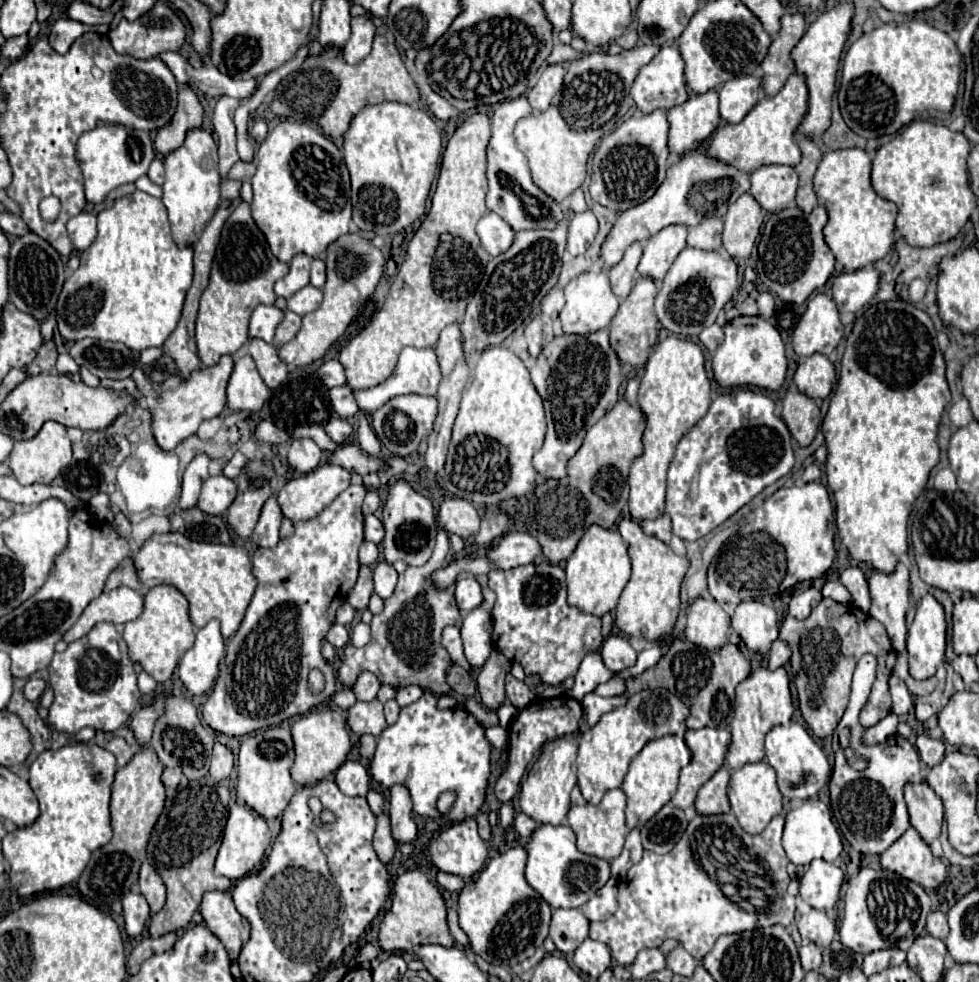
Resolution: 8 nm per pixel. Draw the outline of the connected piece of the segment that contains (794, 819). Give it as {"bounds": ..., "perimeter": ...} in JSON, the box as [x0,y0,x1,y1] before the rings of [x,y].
{"bounds":[782,799,842,867],"perimeter":[[[806,799],[806,801],[802,801],[800,807],[790,809],[786,815],[782,845],[784,845],[788,861],[792,861],[794,865],[806,867],[806,865],[810,865],[812,859],[836,861],[842,853],[842,839],[832,823],[832,815],[830,815],[828,805],[824,805],[818,799]]]}

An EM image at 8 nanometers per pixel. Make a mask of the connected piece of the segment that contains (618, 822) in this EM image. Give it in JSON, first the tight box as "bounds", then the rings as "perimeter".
{"bounds":[568,789,628,861],"perimeter":[[[622,789],[608,791],[598,805],[590,805],[590,803],[572,805],[568,811],[568,825],[578,837],[578,849],[594,857],[604,857],[606,861],[618,857],[624,847],[624,837],[628,833],[624,811],[626,811],[626,795]]]}

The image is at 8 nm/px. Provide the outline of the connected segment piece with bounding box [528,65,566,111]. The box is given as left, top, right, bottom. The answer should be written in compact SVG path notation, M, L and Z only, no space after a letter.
M548 65L542 75L538 77L538 83L528 93L528 101L534 109L544 111L552 103L552 97L562 89L562 79L566 75L566 69L562 65Z

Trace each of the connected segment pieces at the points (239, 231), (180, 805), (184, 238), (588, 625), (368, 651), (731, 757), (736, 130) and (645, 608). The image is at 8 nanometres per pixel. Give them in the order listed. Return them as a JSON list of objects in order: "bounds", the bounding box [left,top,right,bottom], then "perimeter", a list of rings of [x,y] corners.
[{"bounds":[196,201,288,367],"perimeter":[[[240,201],[224,223],[220,245],[210,273],[210,283],[200,297],[200,311],[196,317],[196,345],[198,357],[206,367],[220,361],[222,355],[234,355],[248,339],[248,321],[258,305],[274,305],[274,283],[288,273],[288,263],[280,263],[258,225],[250,215],[250,205]]]},{"bounds":[148,775,230,937],"perimeter":[[[210,775],[168,791],[166,807],[148,841],[148,863],[152,867],[156,863],[156,871],[168,891],[164,909],[150,921],[148,931],[152,937],[186,929],[206,891],[228,891],[230,879],[214,875],[214,859],[222,843],[222,829],[228,815],[226,801],[230,801],[230,791]]]},{"bounds":[164,129,220,247],"perimeter":[[[204,129],[188,133],[184,145],[164,157],[164,205],[172,223],[172,237],[178,247],[194,245],[200,231],[214,217],[220,205],[220,173],[218,173],[218,151],[216,141]]]},{"bounds":[488,563,602,685],"perimeter":[[[538,563],[508,571],[492,569],[488,573],[488,587],[496,593],[492,641],[504,657],[520,663],[526,675],[536,673],[548,685],[562,685],[566,677],[576,675],[580,661],[602,645],[602,619],[568,605],[562,567]]]},{"bounds":[338,529,462,695],"perimeter":[[[442,529],[436,535],[436,547],[432,557],[422,567],[406,567],[398,579],[396,593],[384,601],[384,609],[372,617],[372,639],[368,645],[356,649],[352,645],[344,647],[344,659],[338,669],[338,679],[344,687],[352,687],[360,673],[370,671],[378,677],[382,685],[402,689],[408,685],[418,685],[434,695],[448,695],[452,689],[446,683],[446,673],[452,667],[448,651],[442,647],[442,631],[448,625],[462,625],[462,615],[456,609],[454,597],[438,589],[430,575],[442,567],[450,549],[448,533]]]},{"bounds":[726,667,794,769],"perimeter":[[[766,667],[756,669],[750,673],[742,683],[736,687],[736,709],[734,719],[730,723],[730,745],[726,753],[726,763],[732,769],[740,769],[746,763],[756,763],[764,759],[764,735],[772,725],[788,725],[794,713],[792,693],[790,693],[790,677],[784,667],[770,671]]]},{"bounds":[710,73,808,173],"perimeter":[[[792,73],[782,87],[772,97],[764,97],[740,123],[726,123],[716,129],[710,139],[712,157],[724,157],[724,161],[732,161],[738,169],[752,173],[762,165],[798,165],[802,159],[802,151],[796,143],[798,125],[802,123],[808,111],[808,85],[802,73]]]},{"bounds":[614,519,688,641],"perimeter":[[[620,519],[618,531],[628,543],[628,553],[632,559],[632,577],[626,583],[620,601],[616,605],[614,625],[632,637],[644,637],[648,641],[664,639],[678,617],[680,609],[680,583],[688,571],[688,559],[676,555],[666,543],[656,537],[646,535],[640,525],[632,519]]]}]

